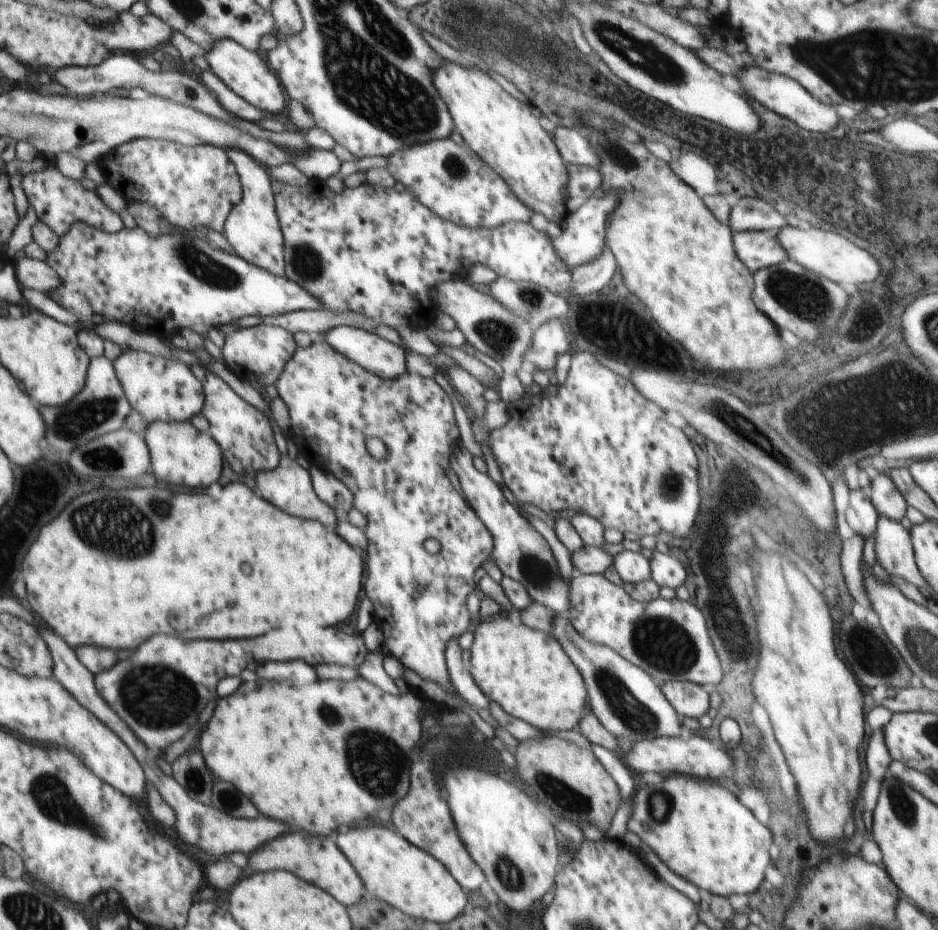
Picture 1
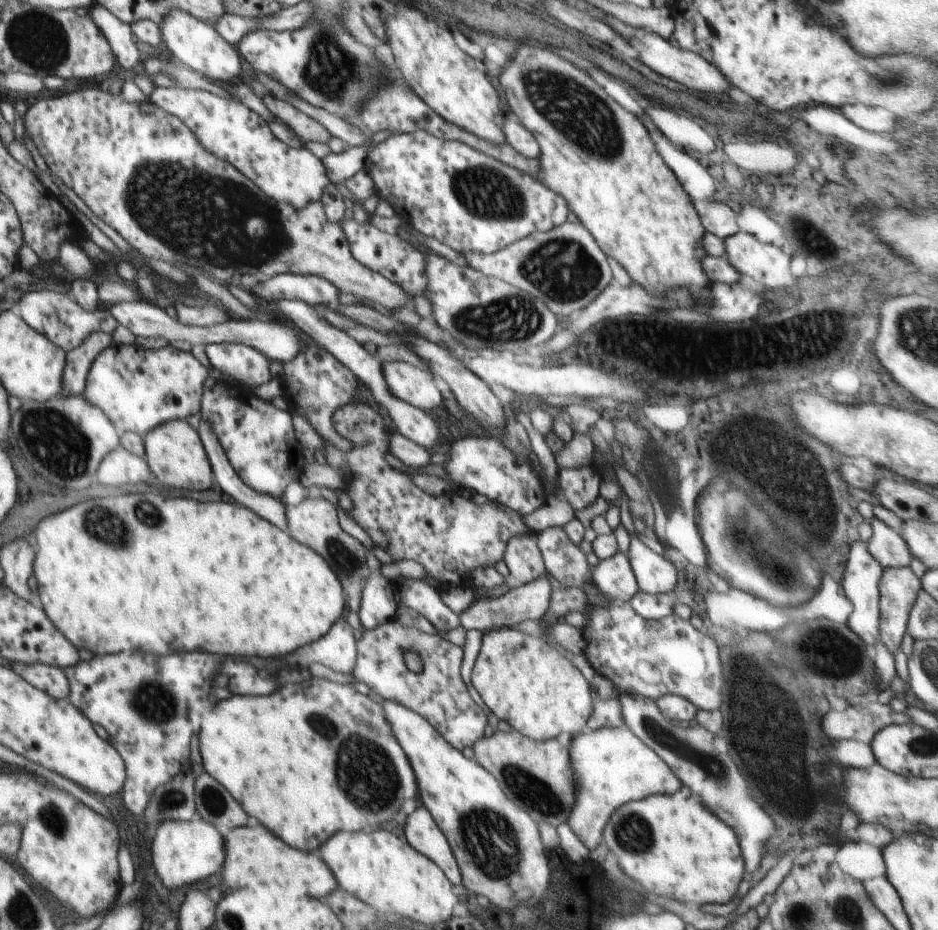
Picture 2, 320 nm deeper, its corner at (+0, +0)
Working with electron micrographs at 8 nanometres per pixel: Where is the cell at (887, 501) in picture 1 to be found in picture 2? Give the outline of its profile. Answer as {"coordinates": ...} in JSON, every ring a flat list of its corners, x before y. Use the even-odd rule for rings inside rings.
{"coordinates":[[873,518,870,524,874,534,866,546,871,558,874,558,882,569,910,566,913,556,904,538,882,520]]}

